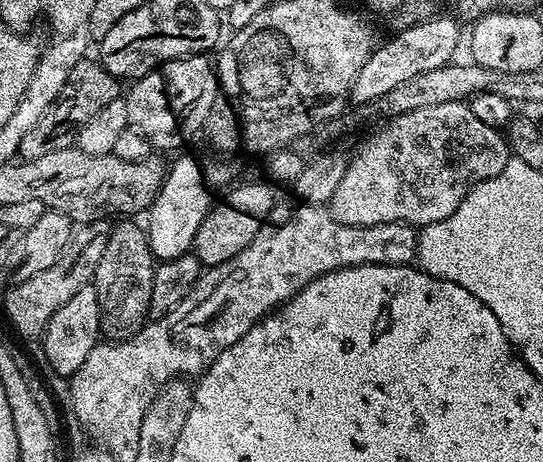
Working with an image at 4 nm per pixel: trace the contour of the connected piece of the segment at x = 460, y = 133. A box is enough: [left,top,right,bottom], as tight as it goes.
[330,101,510,228]

